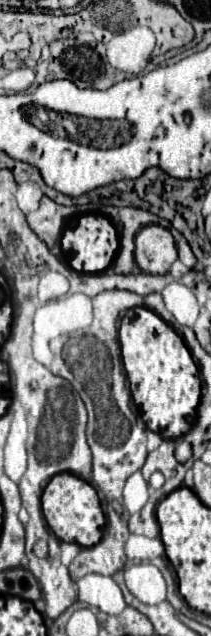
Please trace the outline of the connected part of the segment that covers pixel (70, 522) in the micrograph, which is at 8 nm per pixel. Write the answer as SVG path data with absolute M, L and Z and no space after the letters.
M69 472L57 474L47 484L43 498L41 498L41 506L43 506L43 516L49 528L63 542L77 542L79 546L95 546L101 540L103 526L105 526L105 514L101 508L101 500L89 482Z

